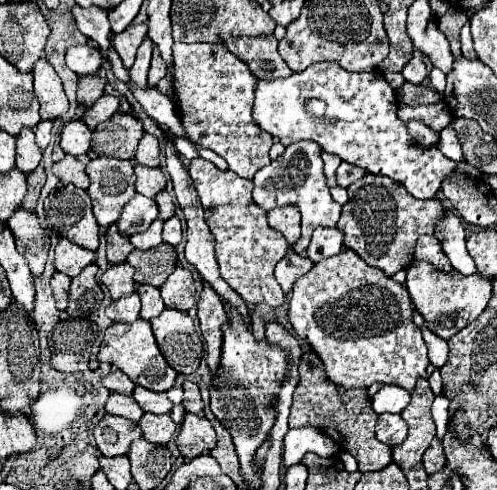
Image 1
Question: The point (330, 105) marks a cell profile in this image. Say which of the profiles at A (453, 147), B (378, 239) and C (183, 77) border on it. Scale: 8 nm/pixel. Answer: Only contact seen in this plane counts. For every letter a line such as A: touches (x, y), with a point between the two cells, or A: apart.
A: touches (448, 157)
B: touches (398, 183)
C: touches (251, 113)

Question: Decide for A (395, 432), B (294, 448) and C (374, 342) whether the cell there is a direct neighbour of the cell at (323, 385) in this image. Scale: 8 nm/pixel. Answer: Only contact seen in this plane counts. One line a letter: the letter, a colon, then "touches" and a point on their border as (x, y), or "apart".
A: touches (377, 438)
B: touches (321, 431)
C: touches (327, 376)

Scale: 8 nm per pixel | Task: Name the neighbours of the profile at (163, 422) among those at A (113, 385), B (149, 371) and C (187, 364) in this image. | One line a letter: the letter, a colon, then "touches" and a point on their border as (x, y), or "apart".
A: apart
B: apart
C: apart

